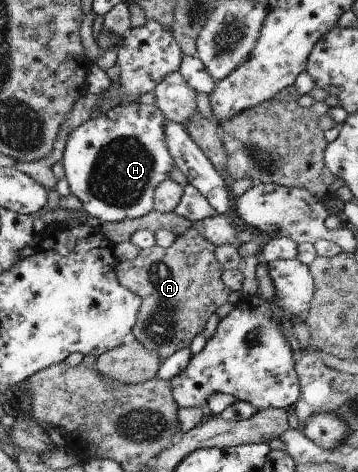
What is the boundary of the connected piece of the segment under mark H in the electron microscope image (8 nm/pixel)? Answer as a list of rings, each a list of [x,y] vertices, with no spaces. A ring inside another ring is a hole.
[[[137,102],[114,106],[104,115],[89,119],[72,130],[64,146],[61,163],[70,193],[82,203],[81,208],[88,217],[98,222],[120,222],[124,218],[144,216],[153,209],[156,186],[169,176],[172,166],[175,166],[165,146],[164,122],[163,115],[154,104]]]

